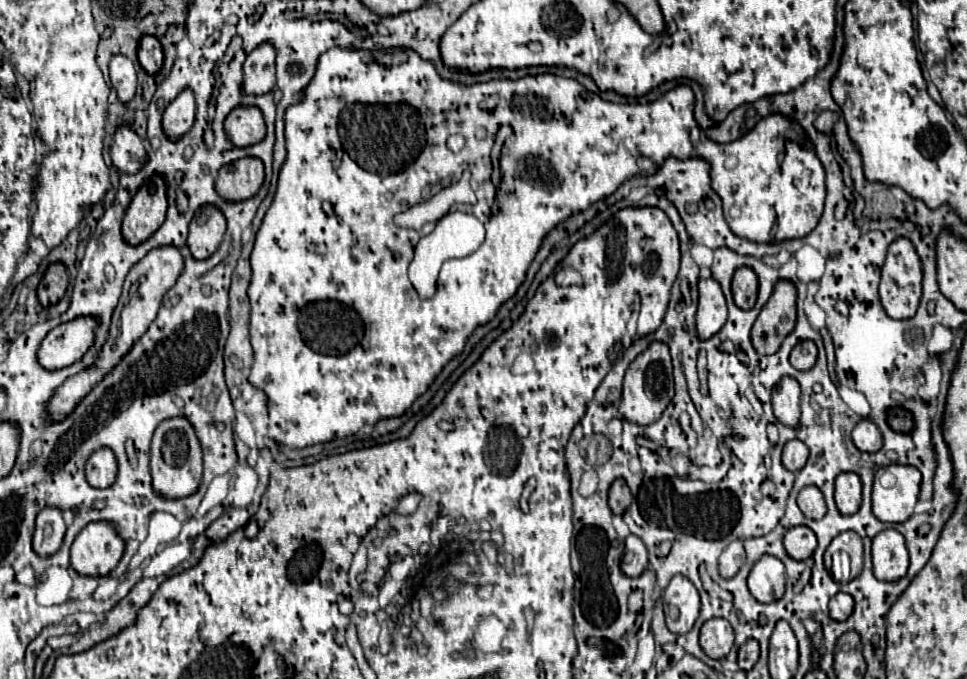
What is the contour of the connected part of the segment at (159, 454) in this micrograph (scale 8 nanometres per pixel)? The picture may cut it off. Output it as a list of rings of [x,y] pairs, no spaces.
[[[175,416],[169,420],[163,420],[151,442],[151,476],[153,476],[153,488],[165,496],[165,498],[185,498],[193,494],[201,484],[203,474],[203,456],[201,456],[201,444],[197,440],[197,434],[189,420],[185,416]]]

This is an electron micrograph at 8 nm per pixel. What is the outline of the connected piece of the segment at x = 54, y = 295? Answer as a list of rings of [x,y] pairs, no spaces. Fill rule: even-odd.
[[[53,262],[47,272],[43,274],[39,288],[37,288],[37,296],[39,302],[43,306],[51,306],[57,304],[61,300],[61,296],[65,294],[69,284],[69,276],[67,276],[67,268],[63,262]]]

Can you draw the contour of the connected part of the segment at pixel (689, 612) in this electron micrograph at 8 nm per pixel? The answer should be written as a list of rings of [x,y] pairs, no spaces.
[[[677,574],[669,582],[663,598],[665,598],[667,606],[675,606],[679,610],[677,620],[667,620],[669,630],[675,634],[687,634],[699,616],[699,592],[697,592],[697,588],[693,586],[693,582],[689,578]]]

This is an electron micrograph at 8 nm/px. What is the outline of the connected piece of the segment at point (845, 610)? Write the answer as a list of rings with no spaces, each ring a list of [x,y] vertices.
[[[837,592],[837,596],[833,596],[829,602],[829,616],[833,620],[843,622],[851,616],[851,612],[853,612],[853,596],[847,592]]]

